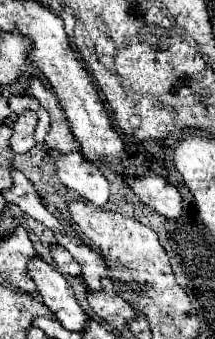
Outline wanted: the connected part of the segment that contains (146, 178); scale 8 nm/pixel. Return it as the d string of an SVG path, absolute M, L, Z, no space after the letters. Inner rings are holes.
M148 173L142 177L126 175L126 183L140 197L142 203L156 209L162 217L176 219L182 213L182 197L174 185L170 185L164 177Z

